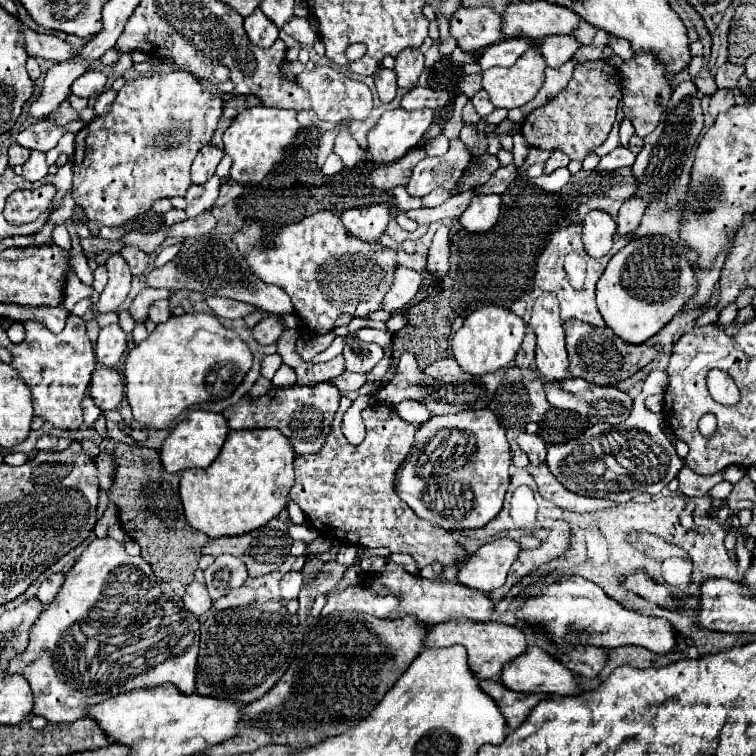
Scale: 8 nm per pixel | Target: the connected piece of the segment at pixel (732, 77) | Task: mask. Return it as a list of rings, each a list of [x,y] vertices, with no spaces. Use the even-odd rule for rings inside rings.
[[[723,63],[717,73],[715,73],[715,81],[717,81],[717,87],[723,89],[733,89],[737,87],[737,79],[745,73],[745,65],[733,65],[733,63]]]

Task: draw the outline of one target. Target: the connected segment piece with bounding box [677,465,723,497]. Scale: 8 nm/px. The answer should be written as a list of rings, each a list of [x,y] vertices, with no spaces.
[[[687,465],[679,471],[677,475],[679,479],[679,491],[687,497],[701,497],[707,495],[711,487],[715,487],[717,483],[723,481],[723,473],[715,473],[715,475],[697,475],[693,473]]]

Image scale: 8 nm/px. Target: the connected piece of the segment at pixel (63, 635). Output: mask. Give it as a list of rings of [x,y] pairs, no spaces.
[[[111,537],[93,539],[89,543],[89,547],[83,551],[83,555],[77,559],[73,569],[67,573],[63,589],[59,591],[59,595],[35,619],[35,625],[31,627],[31,635],[29,635],[29,645],[27,645],[27,649],[23,653],[19,653],[15,659],[9,661],[7,675],[19,673],[19,675],[23,675],[29,681],[33,697],[35,697],[33,699],[33,715],[39,715],[39,717],[43,717],[45,721],[51,721],[51,723],[71,723],[71,721],[83,719],[85,717],[85,707],[101,703],[101,701],[105,701],[109,697],[133,691],[133,689],[141,689],[141,687],[155,687],[155,685],[171,683],[179,691],[191,695],[191,693],[195,693],[195,667],[197,667],[197,653],[199,653],[199,621],[195,619],[193,613],[187,613],[187,609],[179,607],[179,605],[183,605],[181,597],[171,589],[169,583],[165,583],[165,581],[155,577],[155,573],[151,571],[149,563],[143,557],[127,555],[123,545],[117,543]]]

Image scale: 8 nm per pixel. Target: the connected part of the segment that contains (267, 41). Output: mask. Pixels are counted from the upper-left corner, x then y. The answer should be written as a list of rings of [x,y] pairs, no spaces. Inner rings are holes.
[[[255,9],[249,17],[245,17],[245,31],[251,37],[251,43],[259,47],[271,47],[279,37],[277,25],[269,21],[261,9]]]

